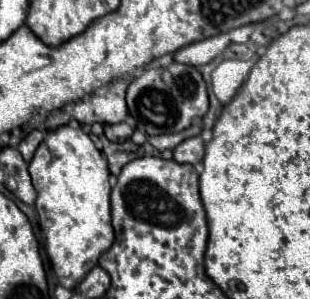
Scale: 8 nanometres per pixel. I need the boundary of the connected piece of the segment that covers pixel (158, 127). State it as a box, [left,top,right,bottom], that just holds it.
[127,63,209,135]

